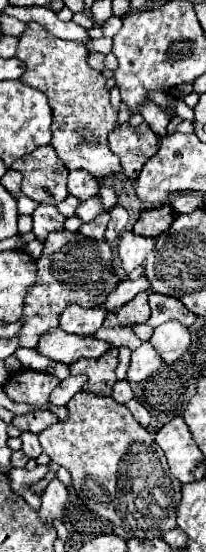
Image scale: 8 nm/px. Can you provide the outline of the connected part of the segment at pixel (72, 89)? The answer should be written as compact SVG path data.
M27 22L27 28L19 38L17 58L27 66L19 80L41 90L49 100L53 110L51 146L65 168L87 170L95 180L119 174L119 158L107 148L107 134L117 126L117 112L109 102L107 78L87 64L89 50L85 44L55 38L41 24Z

